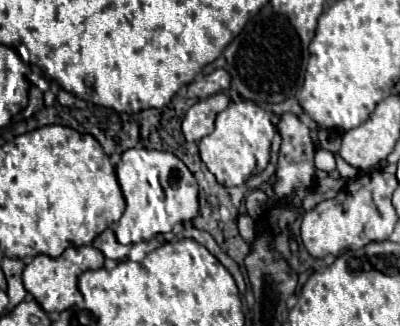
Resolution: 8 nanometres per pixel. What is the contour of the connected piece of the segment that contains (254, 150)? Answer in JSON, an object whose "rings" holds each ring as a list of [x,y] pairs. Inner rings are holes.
{"rings":[[[242,100],[242,102],[232,102],[224,112],[220,112],[216,116],[216,128],[212,134],[204,136],[198,144],[200,148],[200,158],[202,162],[208,166],[208,170],[216,176],[216,180],[222,184],[222,186],[242,186],[252,174],[256,172],[262,172],[266,166],[268,166],[268,160],[270,160],[270,142],[274,138],[274,126],[270,122],[272,114],[262,110],[258,104],[250,102],[250,100]]]}

